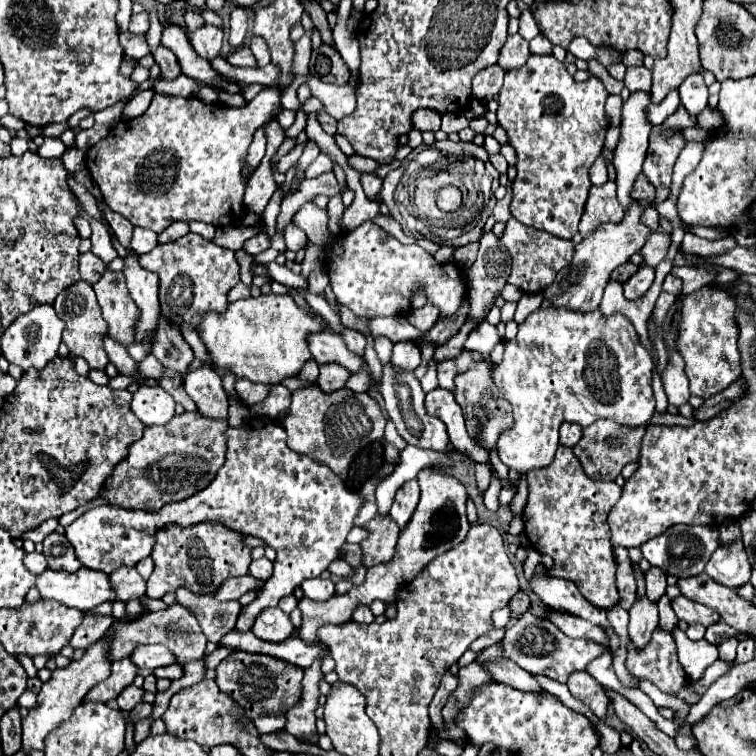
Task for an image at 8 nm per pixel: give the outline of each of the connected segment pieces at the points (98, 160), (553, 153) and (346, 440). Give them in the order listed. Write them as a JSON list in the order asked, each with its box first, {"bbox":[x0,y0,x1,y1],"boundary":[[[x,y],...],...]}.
[{"bbox":[86,87,280,233],"boundary":[[[264,87],[246,107],[234,109],[222,103],[202,103],[196,97],[178,97],[156,93],[146,113],[134,119],[122,119],[116,123],[108,137],[100,139],[86,151],[86,167],[100,187],[108,207],[132,225],[162,233],[172,221],[204,221],[216,227],[224,227],[240,221],[244,215],[244,191],[248,177],[242,173],[246,167],[248,147],[254,131],[264,125],[280,109],[280,91],[276,87]]]},{"bbox":[498,55,610,239],"boundary":[[[530,55],[524,67],[506,71],[504,87],[498,95],[498,121],[510,137],[510,145],[518,153],[518,177],[512,183],[514,199],[510,203],[510,211],[512,217],[516,217],[520,223],[562,239],[572,239],[578,233],[578,223],[584,211],[588,189],[592,187],[588,169],[600,157],[608,129],[604,113],[608,95],[610,93],[606,91],[604,83],[594,75],[582,83],[574,81],[564,63],[560,63],[554,55]]]},{"bbox":[282,383,386,473],"boundary":[[[316,383],[292,391],[292,405],[282,421],[292,451],[326,463],[334,473],[348,473],[354,455],[372,441],[382,439],[386,417],[370,393],[354,393],[348,387],[324,393]]]}]

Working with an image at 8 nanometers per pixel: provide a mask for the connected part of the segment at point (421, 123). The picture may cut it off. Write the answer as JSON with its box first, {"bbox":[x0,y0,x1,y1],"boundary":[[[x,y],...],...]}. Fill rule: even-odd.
{"bbox":[412,109,440,131],"boundary":[[[418,109],[416,115],[412,115],[412,125],[418,131],[438,131],[440,129],[440,113],[432,109]]]}

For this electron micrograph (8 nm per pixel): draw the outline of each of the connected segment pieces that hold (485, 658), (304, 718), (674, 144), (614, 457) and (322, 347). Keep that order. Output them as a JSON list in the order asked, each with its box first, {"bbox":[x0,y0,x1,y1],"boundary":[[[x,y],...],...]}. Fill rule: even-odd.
[{"bbox":[476,641,542,693],"boundary":[[[498,641],[498,643],[486,647],[484,651],[480,651],[476,661],[482,663],[484,669],[490,673],[490,677],[498,683],[510,685],[510,687],[520,689],[520,691],[532,691],[532,693],[542,691],[542,687],[532,679],[530,673],[526,673],[522,667],[518,667],[508,657],[504,657],[502,641]]]},{"bbox":[286,661,322,739],"boundary":[[[316,661],[316,665],[310,665],[304,671],[304,693],[300,699],[300,705],[294,705],[288,713],[286,713],[286,729],[290,735],[302,739],[302,737],[314,737],[318,735],[316,731],[316,707],[320,705],[320,689],[318,689],[318,681],[322,677],[320,671],[320,661]]]},{"bbox":[644,105,696,201],"boundary":[[[680,105],[676,113],[672,113],[664,123],[652,127],[648,157],[644,161],[644,175],[652,185],[656,185],[656,197],[660,197],[662,201],[668,197],[674,163],[686,145],[682,131],[694,125],[696,121],[688,115],[684,105]]]},{"bbox":[574,419,644,481],"boundary":[[[600,419],[582,429],[582,439],[576,443],[574,453],[590,477],[600,481],[614,481],[626,463],[638,459],[642,437],[644,437],[644,429],[628,429],[624,425],[616,425],[614,421]]]},{"bbox":[308,331,362,373],"boundary":[[[328,331],[310,333],[308,335],[308,349],[318,365],[340,363],[346,369],[350,369],[352,373],[356,373],[362,365],[362,357],[354,355],[336,333],[328,333]]]}]

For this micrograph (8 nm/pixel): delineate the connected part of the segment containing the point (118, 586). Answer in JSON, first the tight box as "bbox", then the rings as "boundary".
{"bbox":[110,569,146,601],"boundary":[[[116,569],[116,573],[110,573],[110,583],[120,601],[138,599],[146,593],[146,581],[138,575],[138,571],[132,569]]]}

